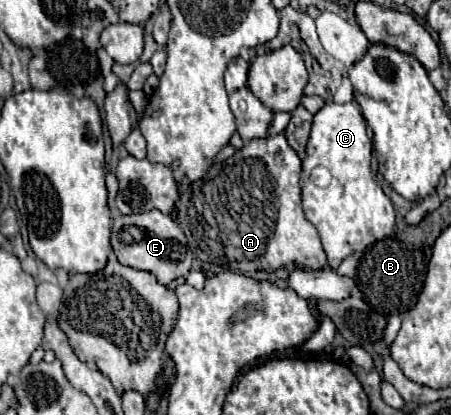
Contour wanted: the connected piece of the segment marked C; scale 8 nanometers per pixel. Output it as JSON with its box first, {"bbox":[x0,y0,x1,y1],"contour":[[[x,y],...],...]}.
{"bbox":[301,101,395,269],"contour":[[[327,101],[315,115],[311,135],[305,147],[303,157],[303,173],[301,173],[301,199],[305,217],[317,227],[323,249],[327,253],[327,261],[331,269],[337,269],[343,259],[347,259],[355,251],[363,251],[373,243],[391,235],[395,227],[395,211],[389,197],[377,185],[375,175],[371,173],[371,139],[367,137],[365,119],[353,103],[333,103]]]}

